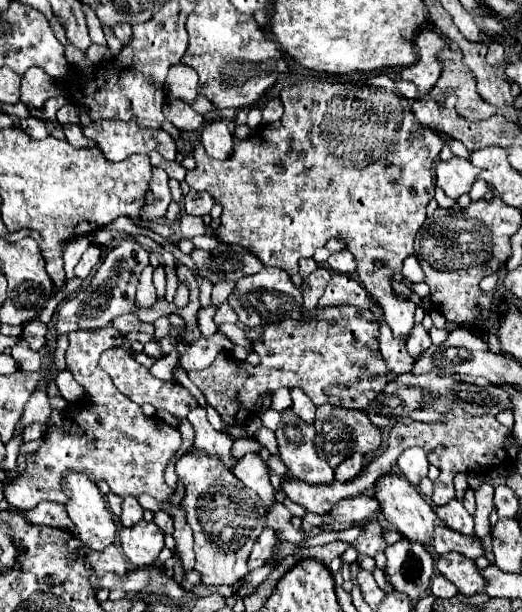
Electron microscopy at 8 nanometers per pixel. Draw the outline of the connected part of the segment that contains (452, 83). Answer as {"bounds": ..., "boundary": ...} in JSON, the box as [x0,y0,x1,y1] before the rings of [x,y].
{"bounds":[429,47,497,123],"boundary":[[[443,47],[441,49],[441,79],[437,79],[437,83],[433,85],[433,91],[429,91],[429,95],[443,105],[443,99],[447,95],[455,95],[457,103],[455,103],[455,111],[477,123],[483,119],[489,119],[497,109],[493,109],[491,105],[487,105],[479,95],[477,95],[477,87],[475,87],[475,77],[473,73],[463,65],[461,61],[461,51],[459,49],[449,49]]]}

